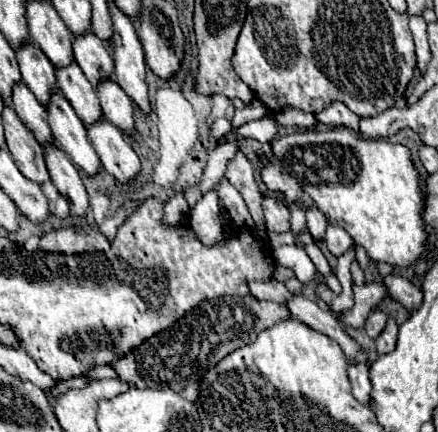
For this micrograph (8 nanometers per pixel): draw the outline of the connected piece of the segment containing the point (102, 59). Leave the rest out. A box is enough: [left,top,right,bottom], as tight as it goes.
[73,34,115,86]

